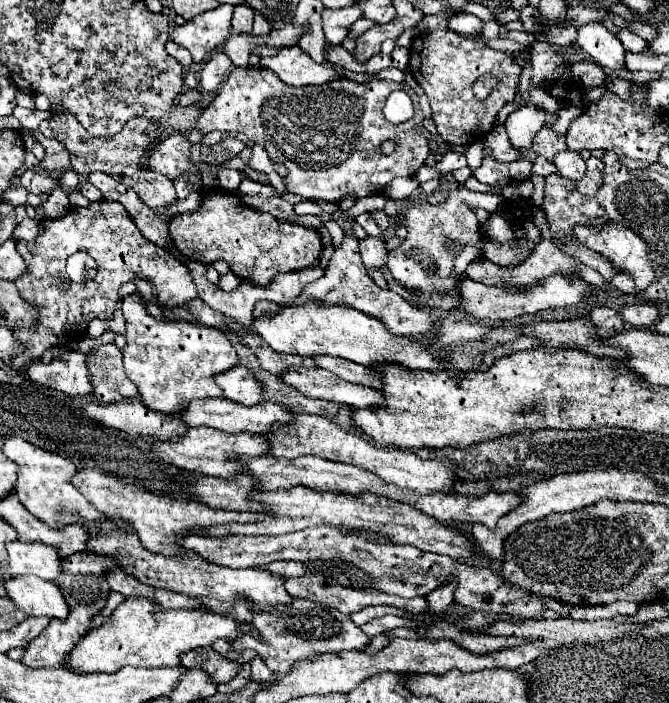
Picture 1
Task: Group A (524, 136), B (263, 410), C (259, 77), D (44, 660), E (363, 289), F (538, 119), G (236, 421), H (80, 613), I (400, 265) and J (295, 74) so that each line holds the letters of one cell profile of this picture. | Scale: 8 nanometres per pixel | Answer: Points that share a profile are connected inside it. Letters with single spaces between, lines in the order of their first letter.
A F
B G
C
D H
E
I
J

